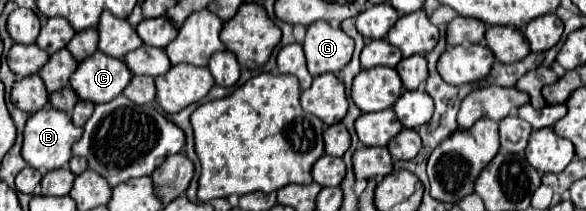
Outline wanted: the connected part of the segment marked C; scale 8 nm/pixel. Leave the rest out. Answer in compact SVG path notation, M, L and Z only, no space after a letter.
M96 52L86 62L80 62L78 70L70 78L70 86L80 100L110 102L128 86L132 74L126 64L104 52Z

